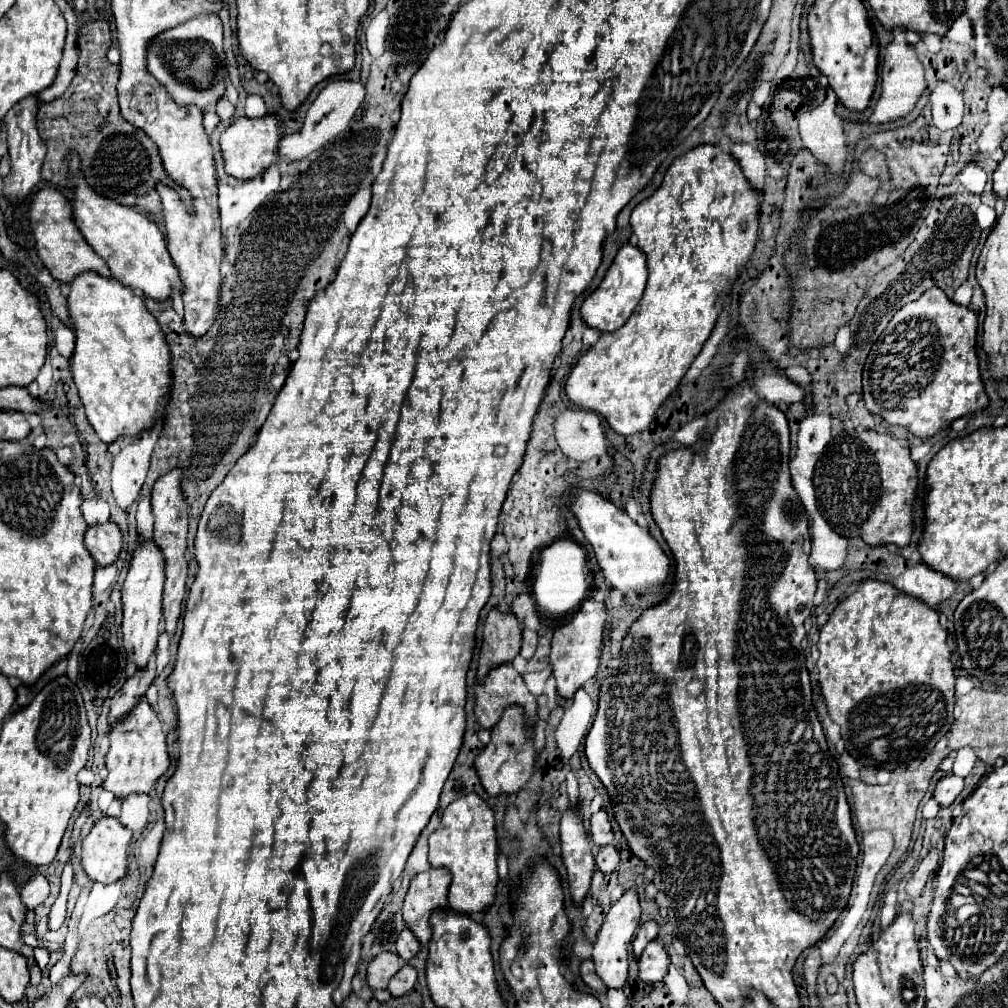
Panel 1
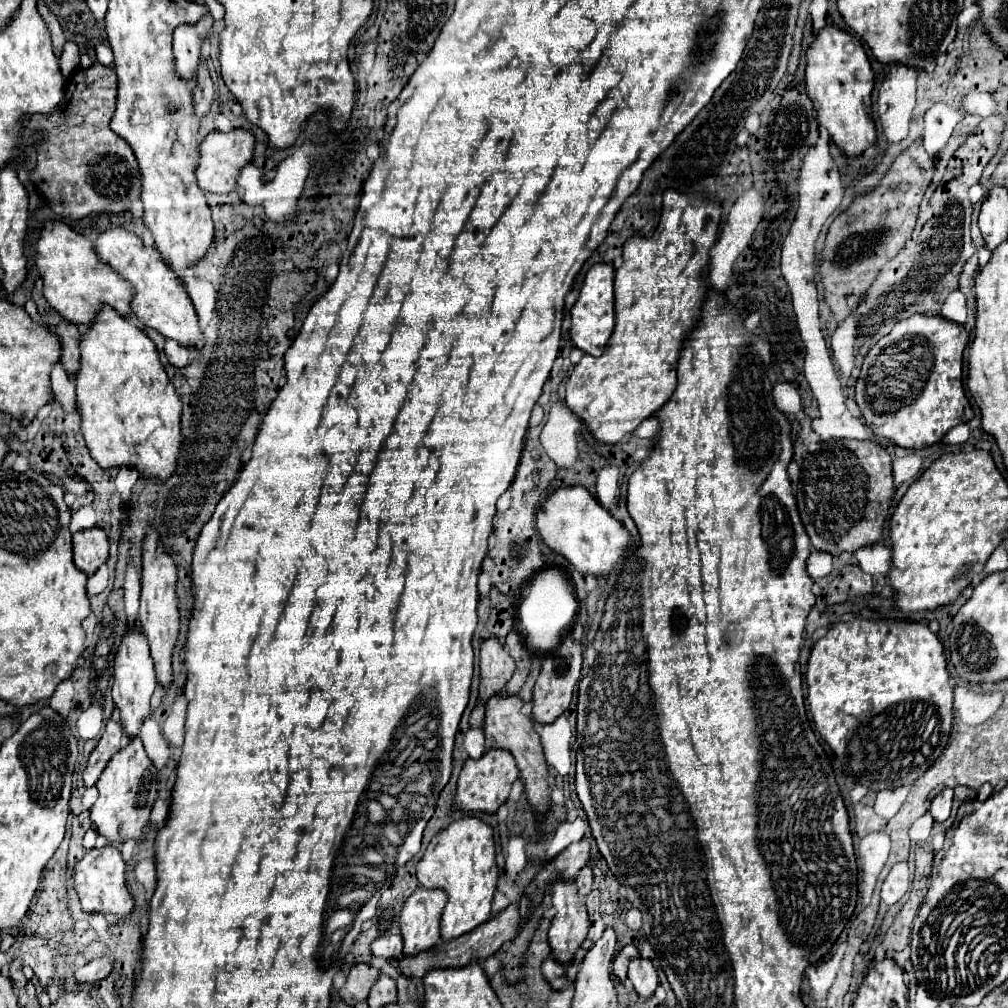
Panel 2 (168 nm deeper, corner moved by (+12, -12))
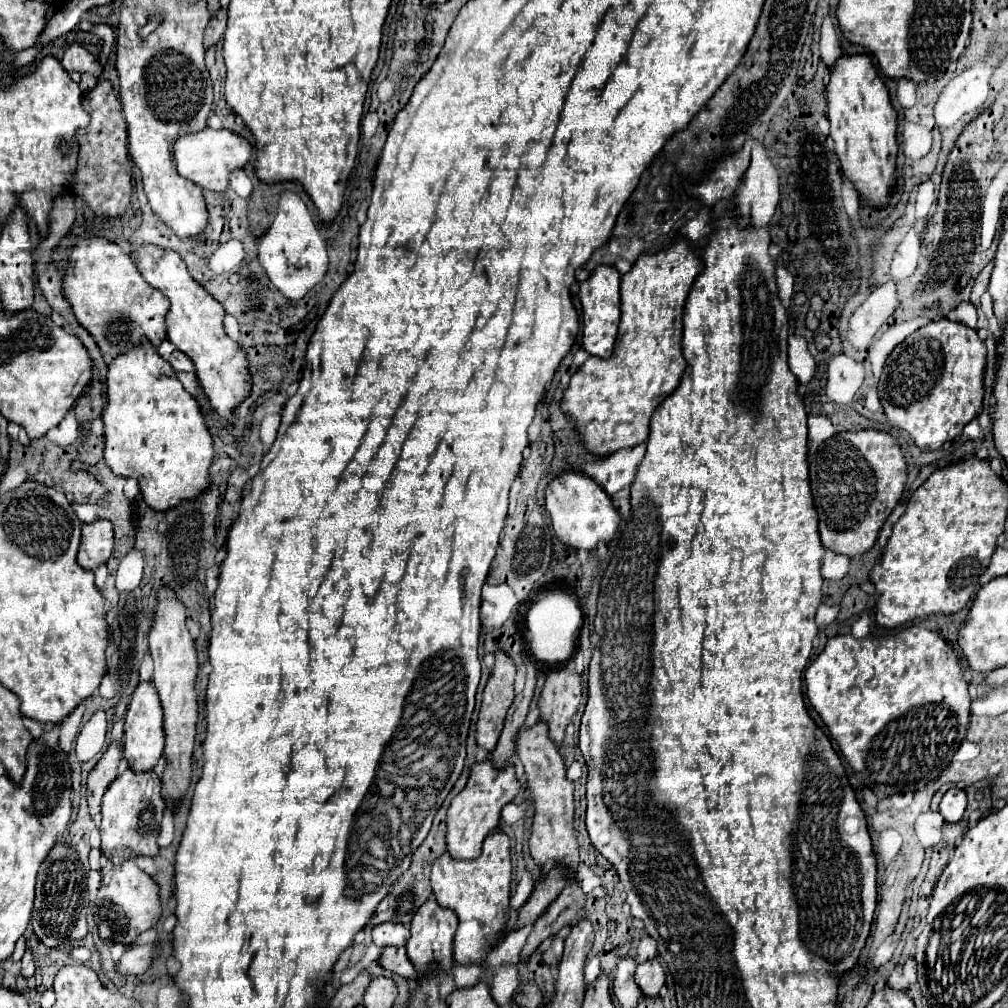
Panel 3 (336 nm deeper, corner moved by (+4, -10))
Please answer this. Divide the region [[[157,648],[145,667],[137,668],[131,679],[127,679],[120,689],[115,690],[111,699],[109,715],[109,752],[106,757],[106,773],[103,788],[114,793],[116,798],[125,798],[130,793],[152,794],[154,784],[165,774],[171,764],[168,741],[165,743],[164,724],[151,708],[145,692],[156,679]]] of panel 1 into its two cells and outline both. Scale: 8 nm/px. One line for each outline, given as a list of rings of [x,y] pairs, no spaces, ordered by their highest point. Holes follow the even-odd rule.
[[[157,648],[151,655],[145,667],[137,668],[137,671],[131,679],[127,679],[120,689],[115,690],[114,697],[111,699],[111,710],[109,715],[109,723],[115,723],[115,720],[122,719],[130,712],[130,709],[138,704],[141,696],[145,696],[145,692],[149,688],[149,684],[156,679],[156,659]]]
[[[141,696],[138,704],[122,719],[110,724],[108,732],[109,752],[106,757],[106,773],[103,788],[114,793],[116,798],[125,798],[130,793],[152,794],[154,784],[165,774],[171,764],[168,741],[165,743],[164,724],[151,708],[146,696]]]

